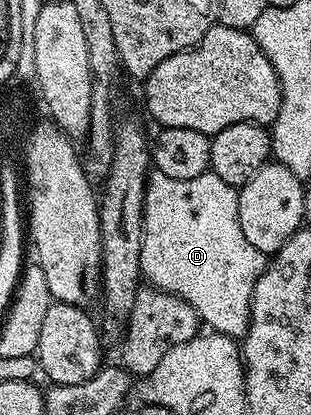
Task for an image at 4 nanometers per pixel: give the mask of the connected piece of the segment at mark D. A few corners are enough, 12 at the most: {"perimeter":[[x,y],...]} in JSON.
{"perimeter":[[212,172],[150,173],[141,276],[241,340],[265,271]]}

